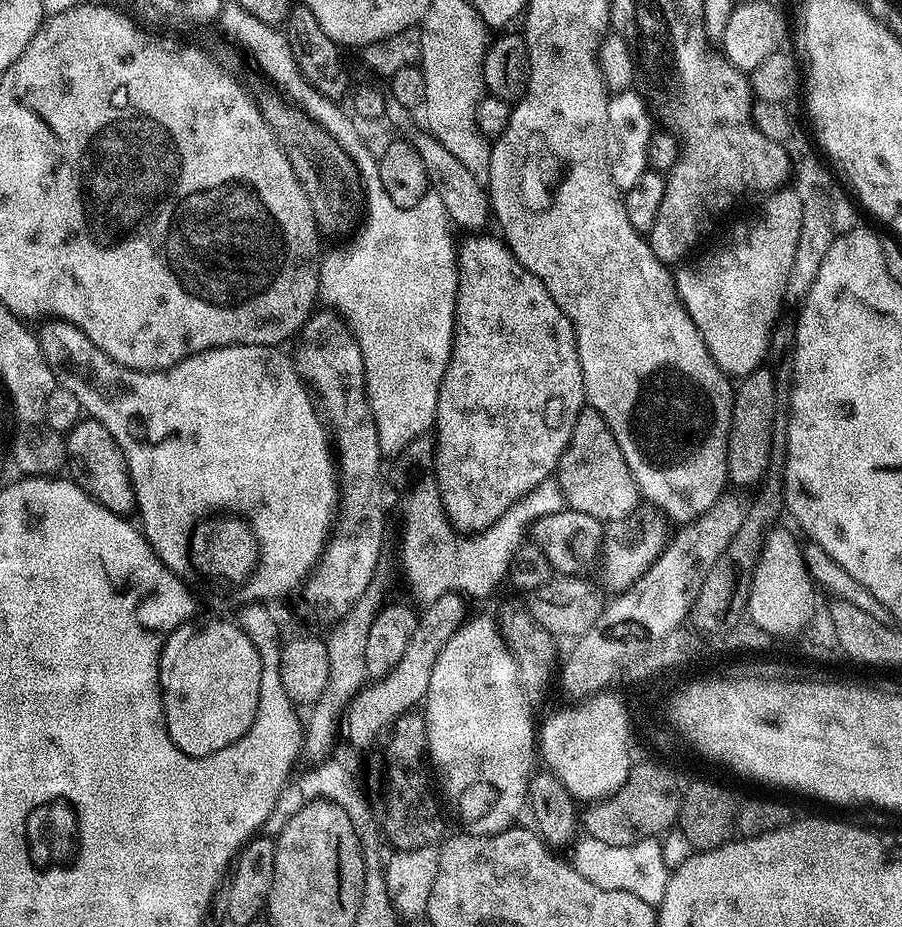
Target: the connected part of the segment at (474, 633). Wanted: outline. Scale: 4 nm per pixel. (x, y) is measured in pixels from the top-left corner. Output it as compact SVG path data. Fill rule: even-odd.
M490 615L472 616L461 624L458 631L448 639L446 646L442 646L442 654L438 654L438 662L434 662L434 674L430 674L430 686L428 695L422 701L422 715L426 722L426 734L428 735L428 760L431 767L440 775L440 780L444 783L444 792L448 795L448 800L452 803L452 808L456 811L458 819L464 823L463 831L474 836L493 836L495 832L505 832L507 828L513 827L516 820L526 808L528 798L528 778L533 775L532 759L538 756L538 724L532 721L532 708L528 705L528 696L525 685L520 681L519 668L516 665L514 654L508 649L497 621Z

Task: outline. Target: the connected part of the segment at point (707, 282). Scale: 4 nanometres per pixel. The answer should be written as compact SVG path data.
M795 187L777 188L765 200L768 201L765 202L760 217L749 226L744 240L736 240L729 248L720 248L709 256L689 259L681 263L674 272L676 296L684 305L686 314L690 314L694 326L698 326L698 334L702 334L716 365L732 378L750 375L765 363L764 355L769 355L772 330L781 319L780 307L785 307L786 304L786 278L794 262L794 250L798 247L798 230L802 230L804 208Z

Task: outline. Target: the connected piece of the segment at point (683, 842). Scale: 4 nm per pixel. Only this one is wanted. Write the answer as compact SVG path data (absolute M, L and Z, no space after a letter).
M678 830L663 833L661 840L653 838L630 846L606 846L606 842L598 842L598 838L584 834L571 848L571 866L586 878L586 882L594 882L594 886L602 886L602 890L626 890L626 894L634 894L634 898L642 898L642 902L653 906L658 906L666 894L670 870L682 866L682 862L694 854L686 834Z

